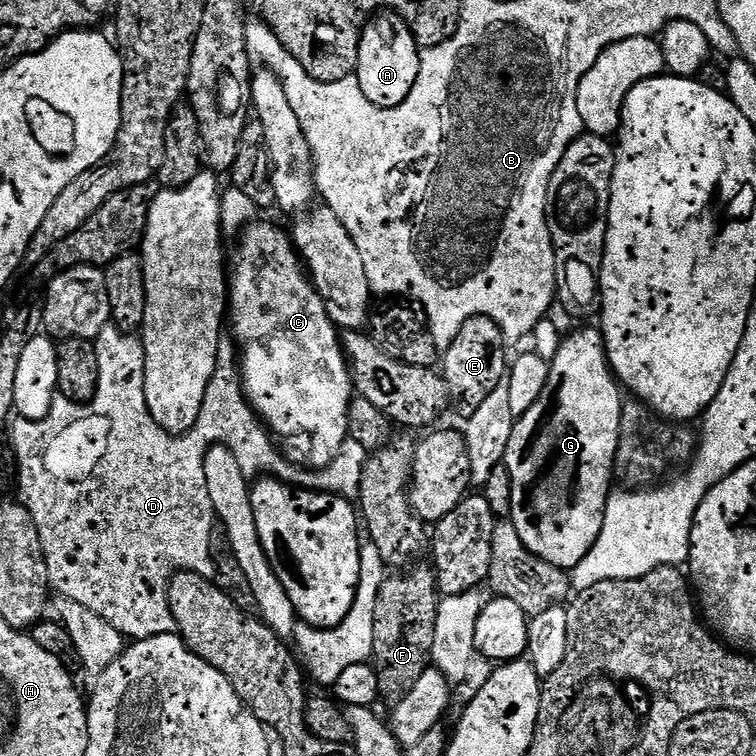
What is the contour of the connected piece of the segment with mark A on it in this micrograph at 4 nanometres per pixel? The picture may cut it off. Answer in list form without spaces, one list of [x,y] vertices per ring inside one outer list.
[[[380,14],[369,23],[360,38],[360,50],[355,75],[362,86],[362,94],[379,108],[397,108],[412,92],[420,69],[422,49],[416,43],[407,22],[395,14]]]

